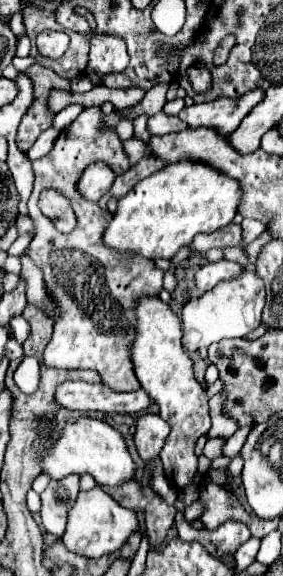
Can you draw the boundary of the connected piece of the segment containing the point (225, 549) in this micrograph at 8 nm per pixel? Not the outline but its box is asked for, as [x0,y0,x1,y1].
[175,514,251,556]

